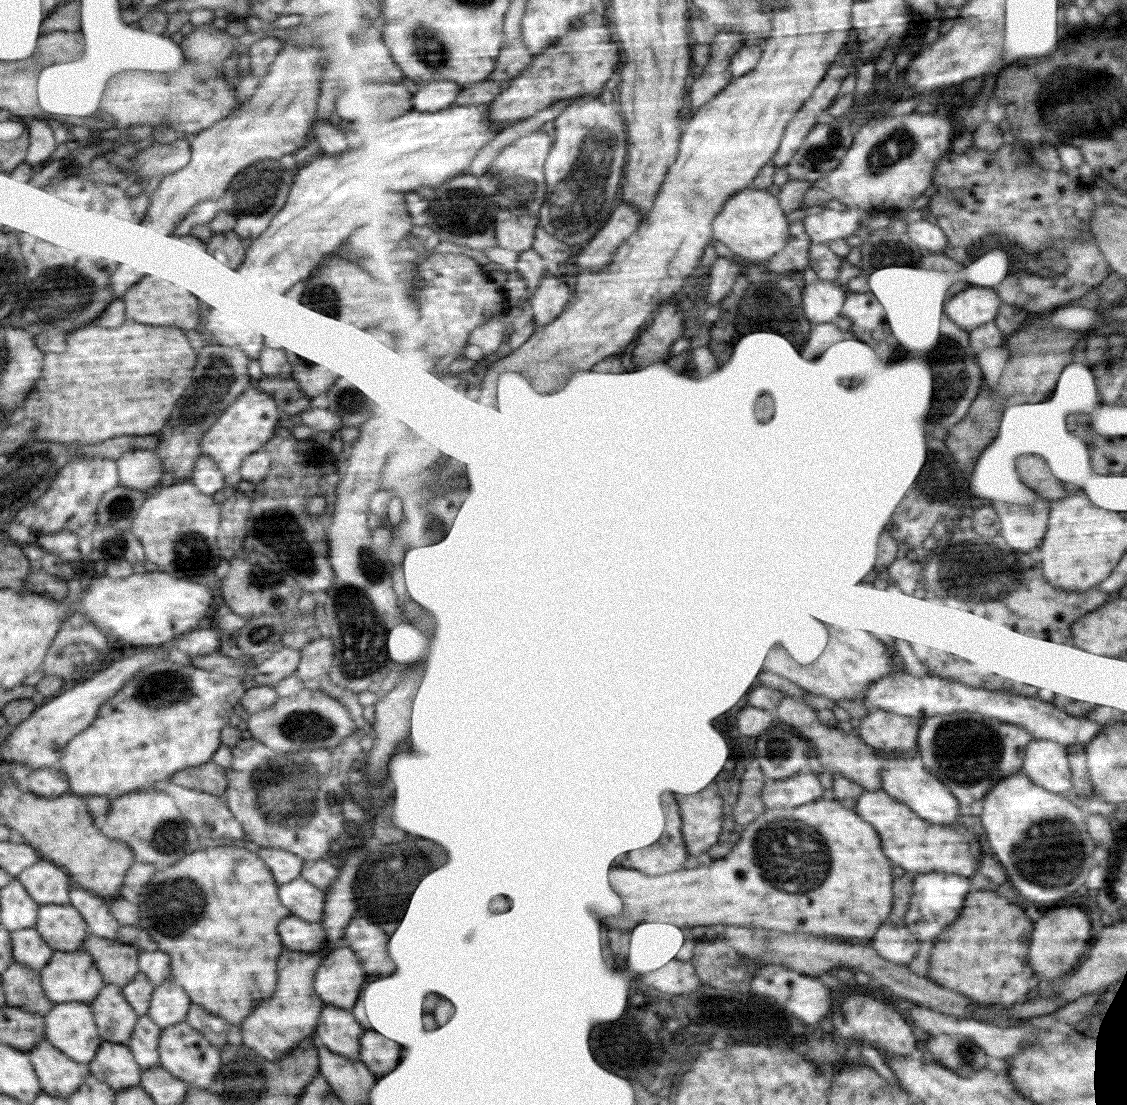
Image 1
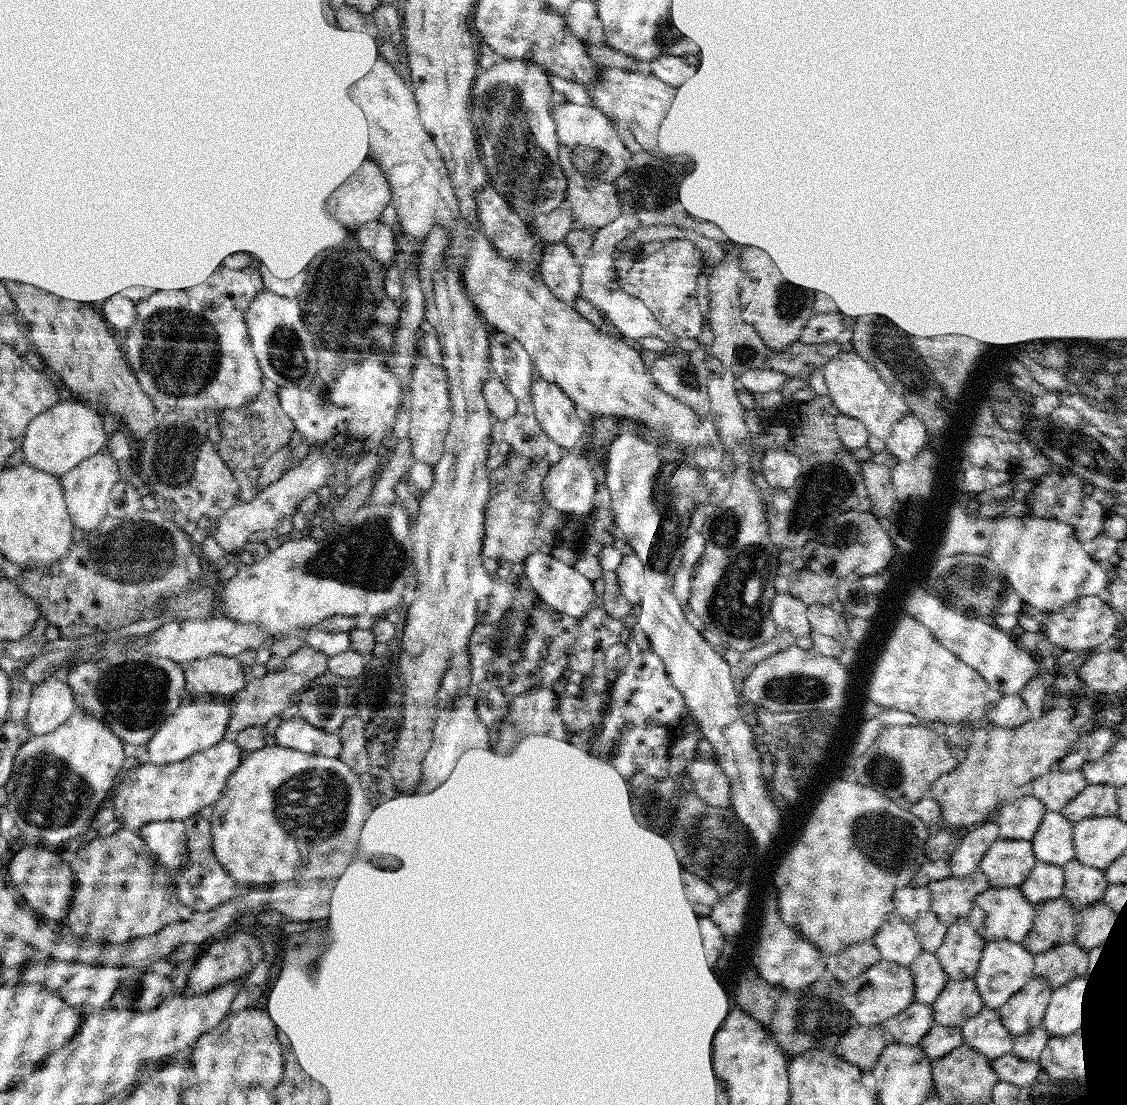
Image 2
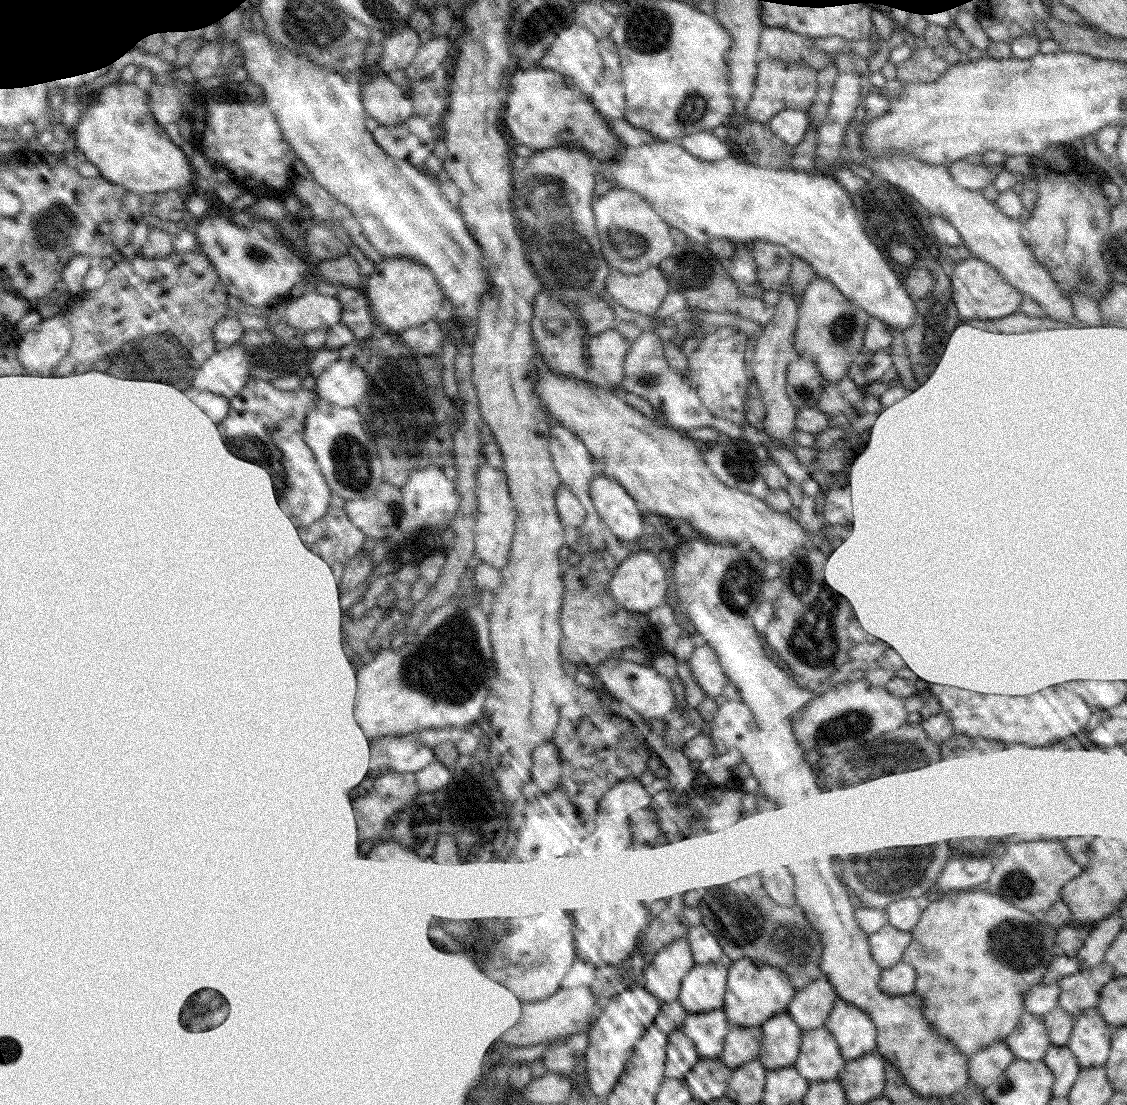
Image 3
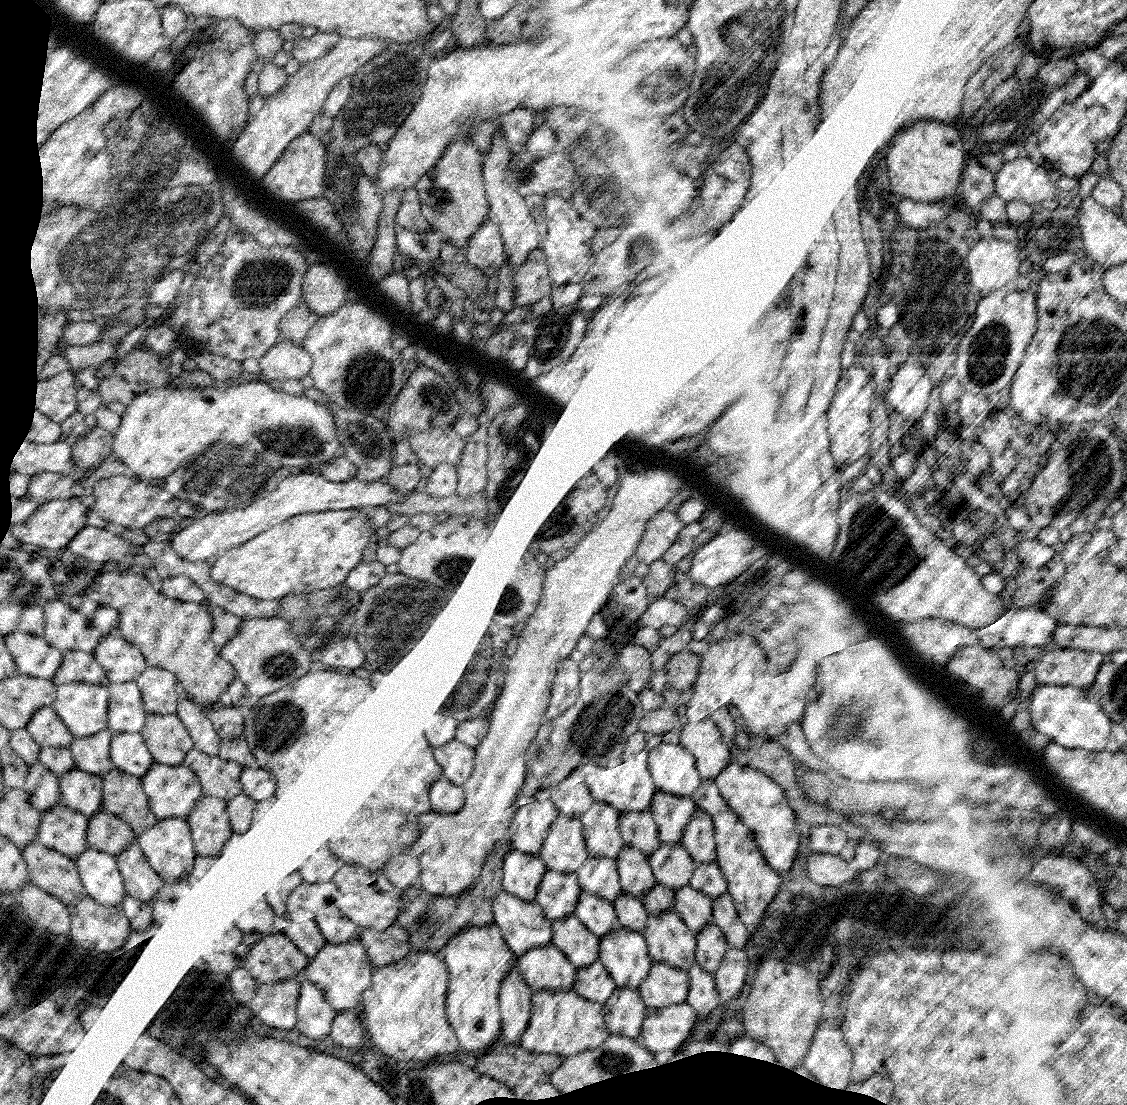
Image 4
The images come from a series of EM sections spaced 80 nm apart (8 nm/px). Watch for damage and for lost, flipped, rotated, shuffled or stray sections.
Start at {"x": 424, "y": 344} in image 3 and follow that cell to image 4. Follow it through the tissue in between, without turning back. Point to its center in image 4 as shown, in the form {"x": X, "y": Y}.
{"x": 916, "y": 215}

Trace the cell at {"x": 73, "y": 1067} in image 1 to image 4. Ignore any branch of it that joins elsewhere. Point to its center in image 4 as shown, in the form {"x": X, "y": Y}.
{"x": 141, "y": 882}

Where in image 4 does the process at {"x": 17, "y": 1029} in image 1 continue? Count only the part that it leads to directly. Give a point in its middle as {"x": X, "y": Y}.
{"x": 108, "y": 834}

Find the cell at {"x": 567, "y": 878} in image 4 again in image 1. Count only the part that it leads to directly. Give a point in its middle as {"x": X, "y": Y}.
{"x": 381, "y": 1051}

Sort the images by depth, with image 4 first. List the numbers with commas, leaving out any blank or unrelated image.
4, 3, 2, 1

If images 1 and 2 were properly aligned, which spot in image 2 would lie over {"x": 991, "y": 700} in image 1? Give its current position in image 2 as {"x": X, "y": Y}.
{"x": 105, "y": 644}

